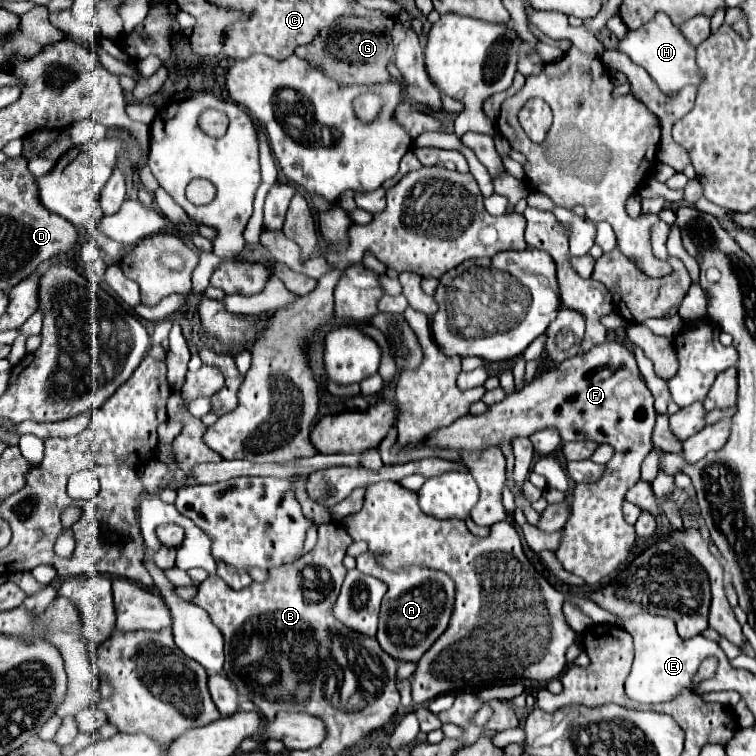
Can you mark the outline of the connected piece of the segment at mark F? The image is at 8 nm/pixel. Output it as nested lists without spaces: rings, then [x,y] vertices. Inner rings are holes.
[[[606,341],[602,345],[592,347],[586,353],[580,353],[572,359],[562,361],[554,369],[540,373],[536,379],[532,379],[520,393],[508,395],[504,401],[494,403],[488,413],[484,415],[464,415],[456,419],[450,427],[438,429],[428,435],[424,443],[438,445],[438,447],[450,447],[454,451],[468,449],[468,451],[480,451],[488,445],[498,445],[500,441],[510,441],[516,435],[530,437],[536,431],[554,427],[562,441],[596,441],[596,443],[608,443],[614,447],[612,459],[606,463],[606,473],[602,475],[602,481],[594,481],[590,485],[574,485],[572,489],[572,501],[570,501],[570,517],[562,531],[562,545],[556,551],[556,557],[562,561],[564,569],[582,577],[588,585],[598,585],[602,577],[612,573],[634,547],[634,527],[628,525],[622,517],[622,503],[626,491],[640,479],[640,465],[644,457],[652,451],[652,429],[654,429],[654,397],[650,389],[646,387],[646,381],[636,365],[636,359],[632,351],[628,351],[622,343]]]

